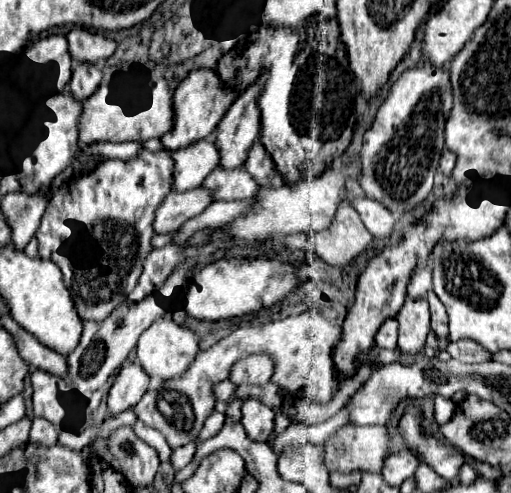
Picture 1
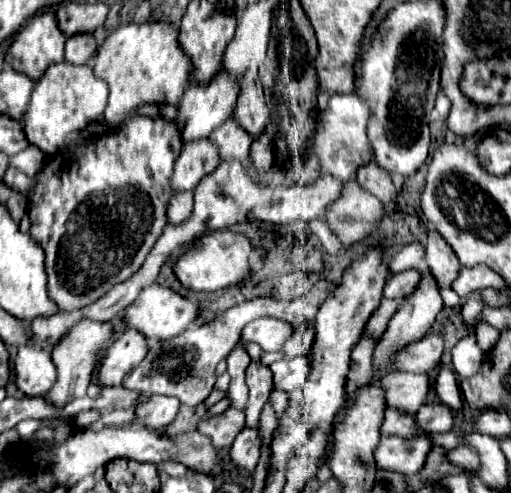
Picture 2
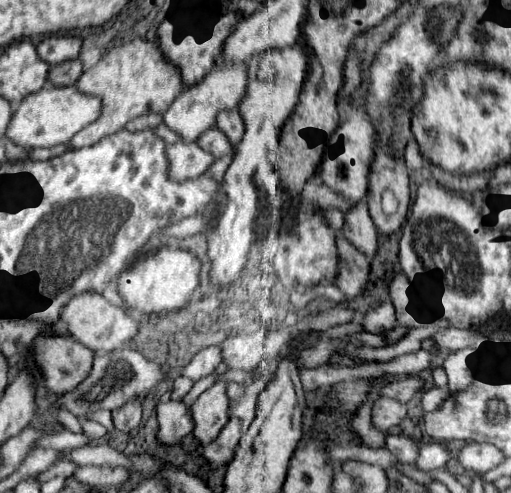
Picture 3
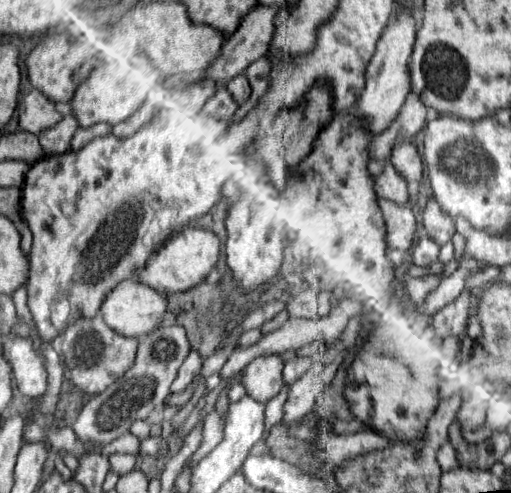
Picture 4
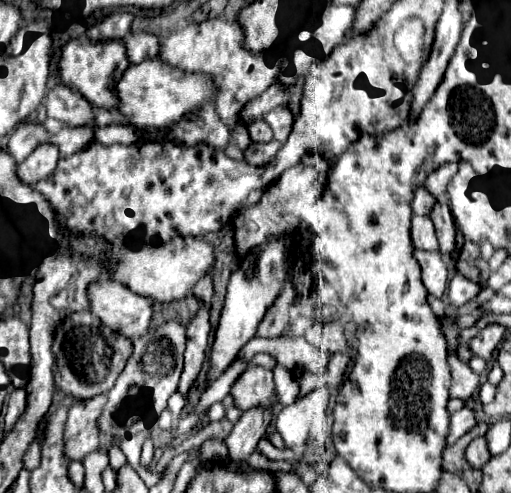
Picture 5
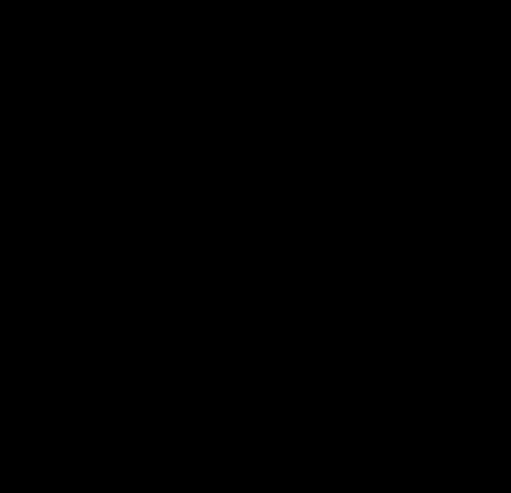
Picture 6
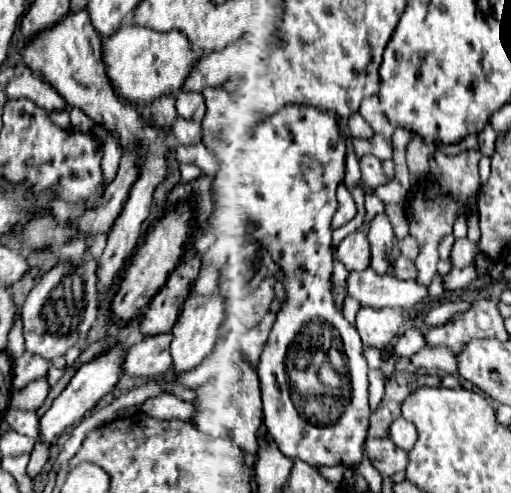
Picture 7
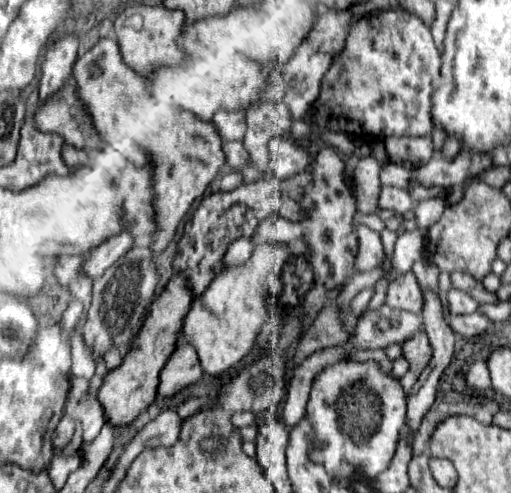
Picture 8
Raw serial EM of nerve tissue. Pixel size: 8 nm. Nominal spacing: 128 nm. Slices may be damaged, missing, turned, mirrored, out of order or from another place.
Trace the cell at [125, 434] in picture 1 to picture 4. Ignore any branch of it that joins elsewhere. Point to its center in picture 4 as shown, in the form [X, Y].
[187, 374]

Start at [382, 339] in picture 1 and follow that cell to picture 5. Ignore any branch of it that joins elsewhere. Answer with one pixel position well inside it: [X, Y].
[461, 290]

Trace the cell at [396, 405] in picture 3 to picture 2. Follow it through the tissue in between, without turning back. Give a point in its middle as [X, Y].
[403, 392]

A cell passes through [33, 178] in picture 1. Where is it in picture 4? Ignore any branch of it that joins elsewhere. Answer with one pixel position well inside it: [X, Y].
[113, 91]

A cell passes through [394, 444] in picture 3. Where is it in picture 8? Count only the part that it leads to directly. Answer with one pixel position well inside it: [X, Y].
[445, 473]

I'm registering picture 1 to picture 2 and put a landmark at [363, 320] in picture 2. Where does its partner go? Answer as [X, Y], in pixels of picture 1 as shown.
[364, 358]

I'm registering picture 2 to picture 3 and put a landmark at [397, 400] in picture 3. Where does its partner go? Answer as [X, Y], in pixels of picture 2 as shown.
[439, 362]

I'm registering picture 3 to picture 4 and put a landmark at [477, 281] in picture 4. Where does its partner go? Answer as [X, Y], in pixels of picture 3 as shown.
[454, 351]

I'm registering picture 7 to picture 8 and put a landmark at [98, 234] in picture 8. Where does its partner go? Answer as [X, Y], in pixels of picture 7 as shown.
[66, 218]

